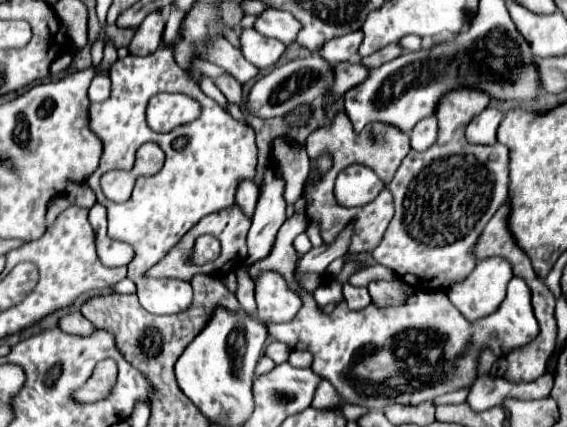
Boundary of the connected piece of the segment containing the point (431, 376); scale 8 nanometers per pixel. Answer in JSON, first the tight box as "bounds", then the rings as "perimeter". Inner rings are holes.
{"bounds":[244,215,538,409],"perimeter":[[[292,215],[286,219],[278,231],[272,253],[264,261],[252,265],[246,263],[244,267],[254,283],[264,271],[280,273],[288,287],[302,297],[302,307],[292,321],[266,321],[266,329],[276,341],[286,343],[290,349],[310,351],[314,355],[312,369],[328,379],[338,393],[354,405],[366,409],[384,409],[392,403],[418,405],[450,391],[470,389],[478,377],[480,353],[486,347],[496,357],[502,357],[524,347],[538,335],[530,289],[518,277],[508,283],[508,295],[498,311],[472,323],[458,313],[442,289],[418,291],[414,301],[400,307],[378,309],[368,305],[366,309],[350,311],[342,301],[332,313],[324,313],[316,305],[312,293],[302,291],[294,281],[298,253],[292,241],[306,229],[306,225],[306,215]]]}

